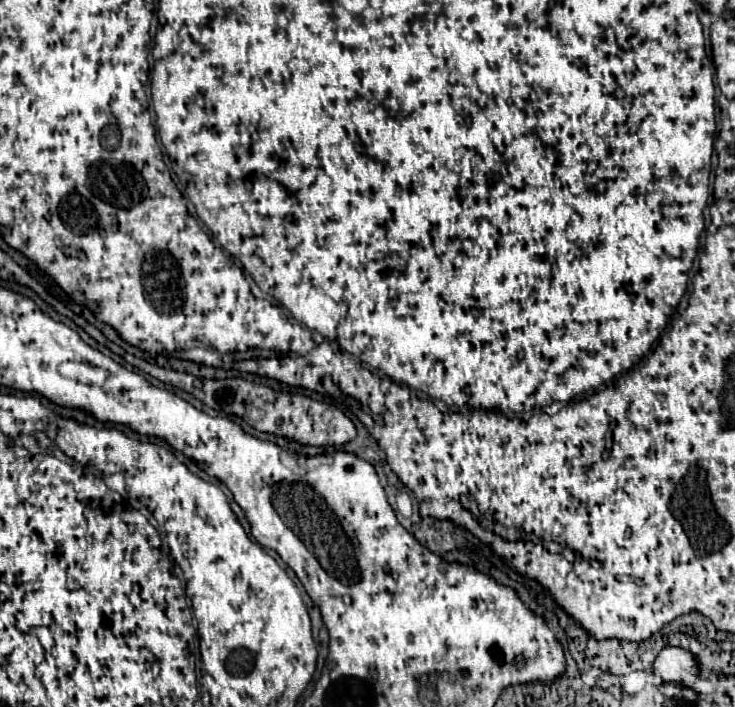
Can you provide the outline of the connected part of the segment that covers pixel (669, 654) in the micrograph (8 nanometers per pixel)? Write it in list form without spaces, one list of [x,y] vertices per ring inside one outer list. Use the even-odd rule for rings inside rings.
[[[666,646],[654,662],[654,672],[658,676],[662,676],[666,684],[680,686],[682,674],[684,672],[696,674],[698,666],[696,666],[696,660],[690,652],[686,652],[682,648],[676,648],[676,646]]]

